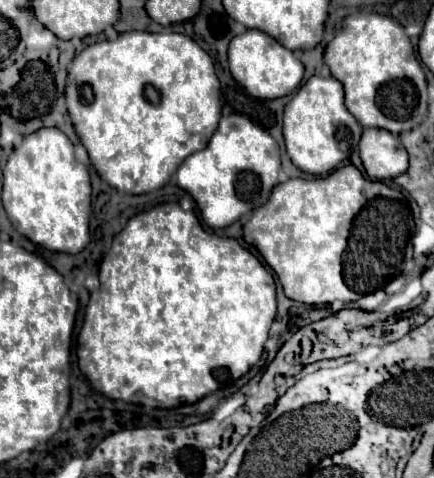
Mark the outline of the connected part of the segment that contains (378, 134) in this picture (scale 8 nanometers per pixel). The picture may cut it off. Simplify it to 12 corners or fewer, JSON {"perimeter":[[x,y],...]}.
{"perimeter":[[367,128],[359,154],[373,180],[409,168],[399,138]]}

